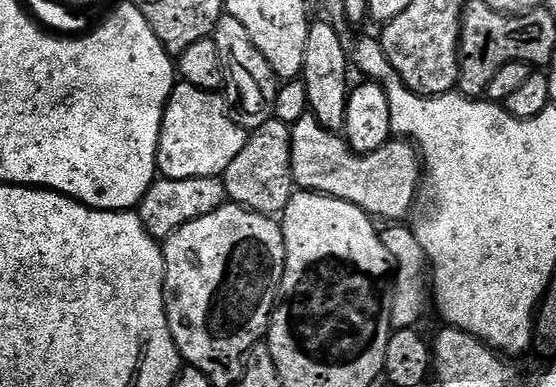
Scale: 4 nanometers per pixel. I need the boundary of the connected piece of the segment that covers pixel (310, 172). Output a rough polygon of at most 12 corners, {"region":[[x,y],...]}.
{"region":[[308,113],[291,127],[293,180],[403,220],[421,194],[407,140],[357,154]]}

